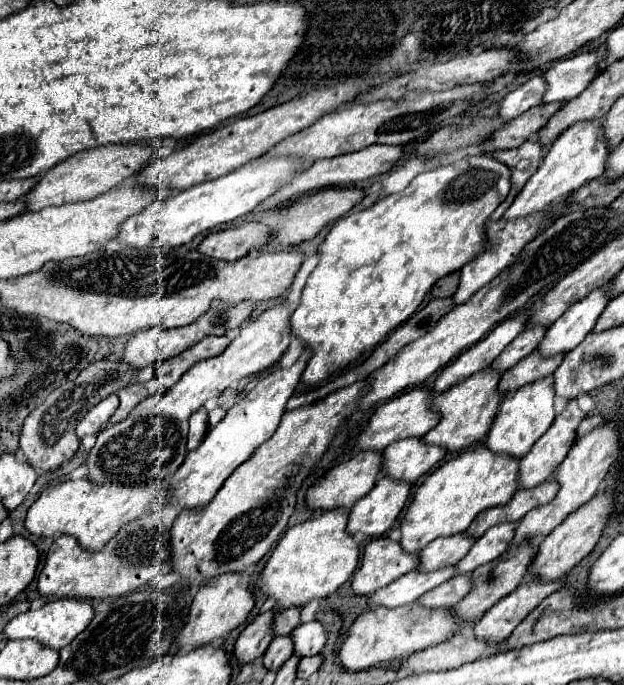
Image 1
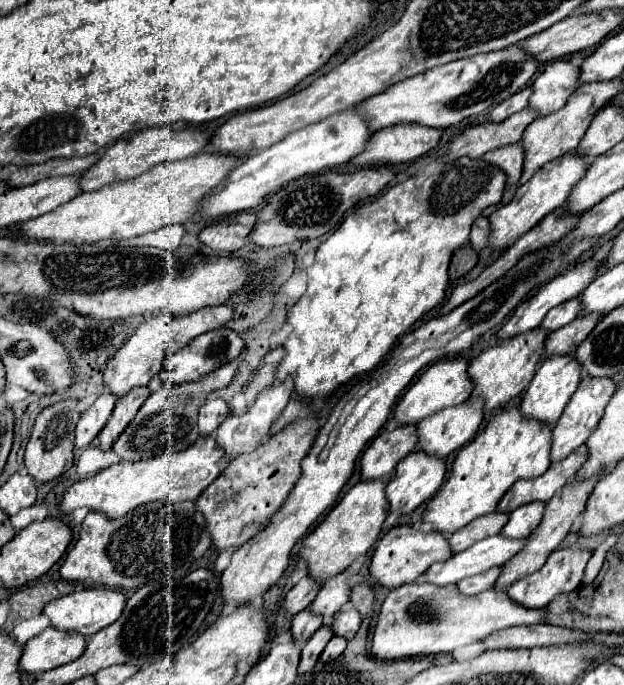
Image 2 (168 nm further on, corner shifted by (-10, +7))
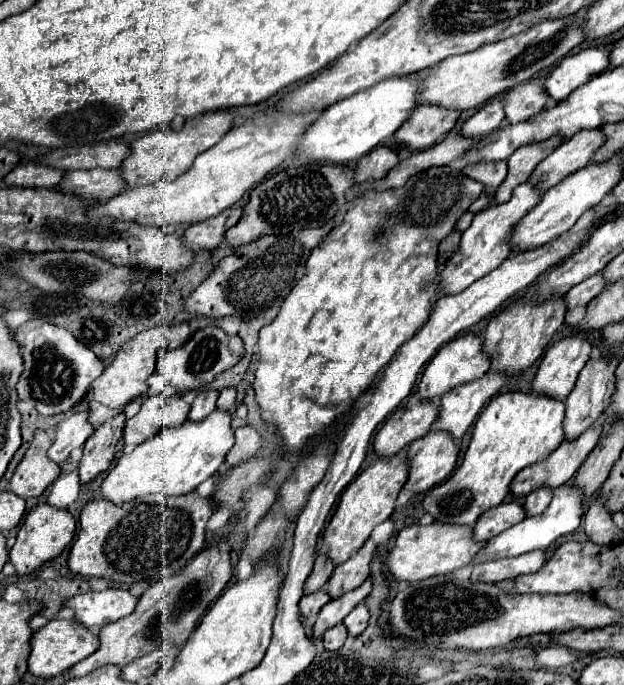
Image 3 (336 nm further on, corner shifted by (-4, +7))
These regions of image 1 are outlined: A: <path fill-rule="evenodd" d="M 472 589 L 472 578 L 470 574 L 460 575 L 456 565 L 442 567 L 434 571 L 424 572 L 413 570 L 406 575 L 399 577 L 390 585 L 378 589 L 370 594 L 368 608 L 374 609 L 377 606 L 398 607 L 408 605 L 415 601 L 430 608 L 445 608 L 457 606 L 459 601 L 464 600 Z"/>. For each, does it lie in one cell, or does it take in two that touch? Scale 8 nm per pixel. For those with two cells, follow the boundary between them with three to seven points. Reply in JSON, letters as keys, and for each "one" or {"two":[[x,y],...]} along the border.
{"A":{"two":[[458,574],[444,583],[431,588],[418,600]]}}

